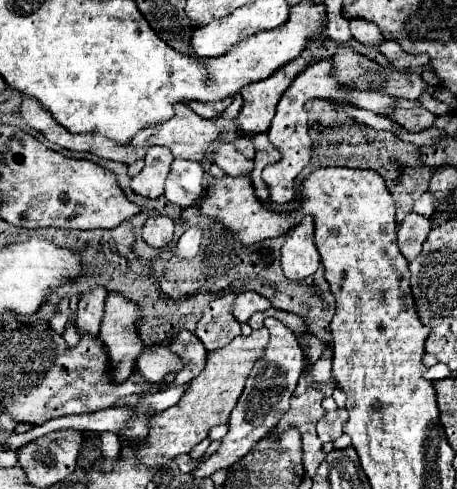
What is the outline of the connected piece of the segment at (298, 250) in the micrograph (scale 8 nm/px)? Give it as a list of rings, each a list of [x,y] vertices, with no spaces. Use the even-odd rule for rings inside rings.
[[[306,215],[298,225],[294,225],[292,231],[288,231],[286,235],[286,243],[282,245],[282,269],[284,275],[288,279],[304,279],[308,275],[312,275],[320,265],[320,253],[314,245],[314,219],[310,215]]]

